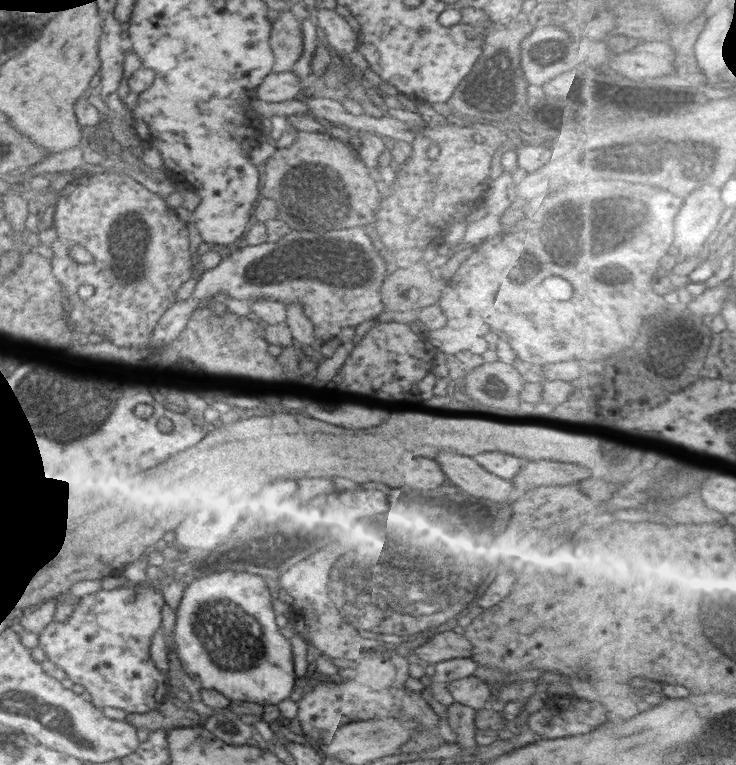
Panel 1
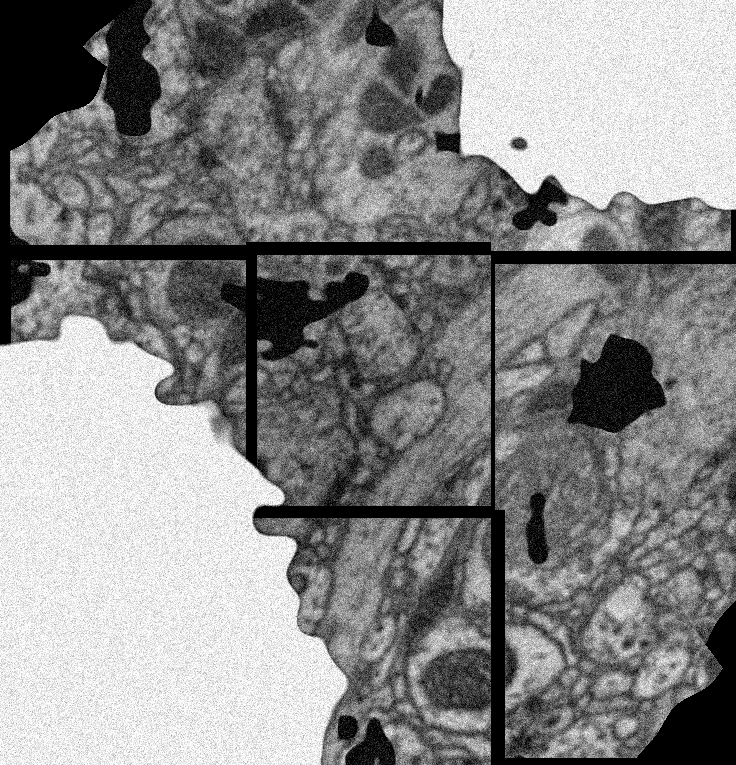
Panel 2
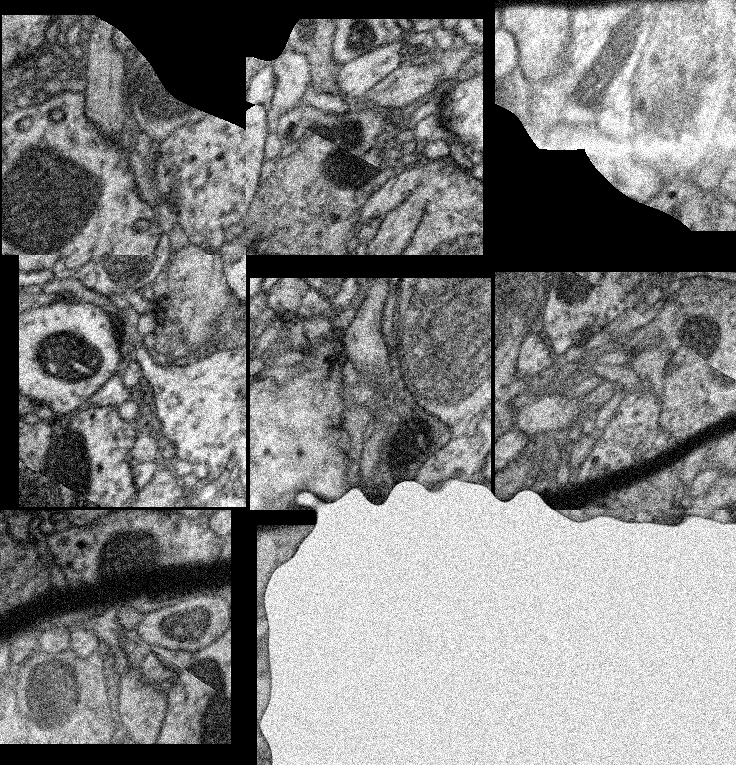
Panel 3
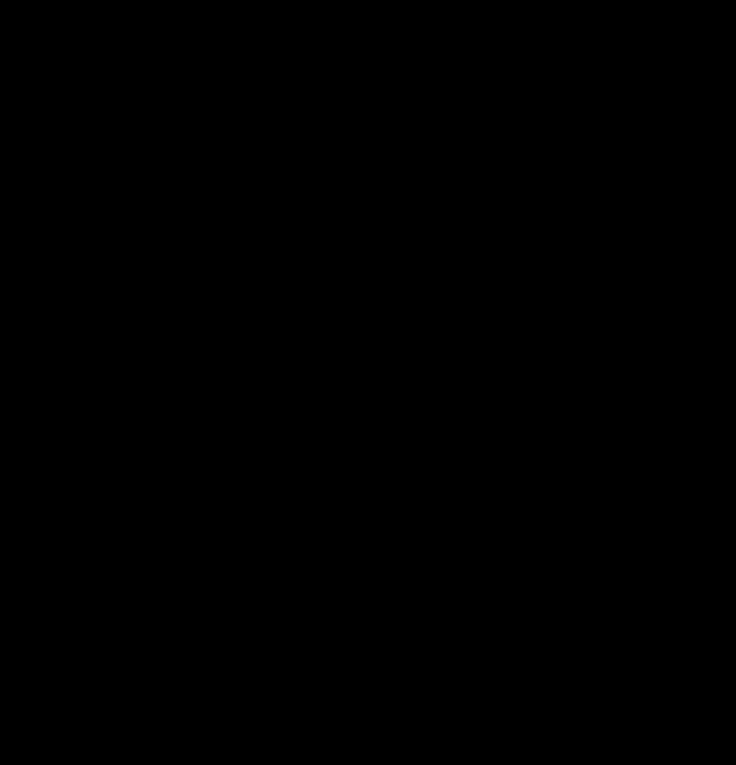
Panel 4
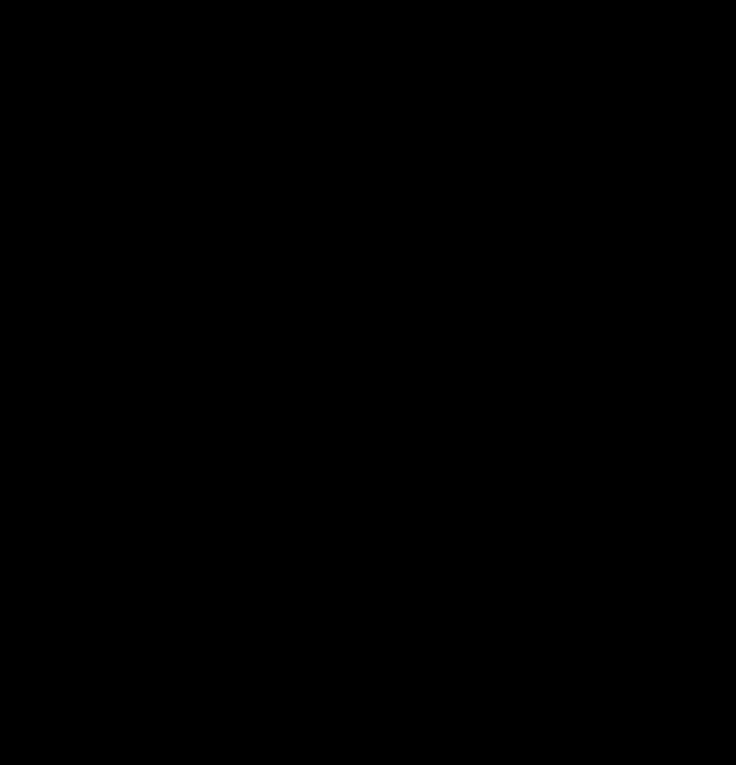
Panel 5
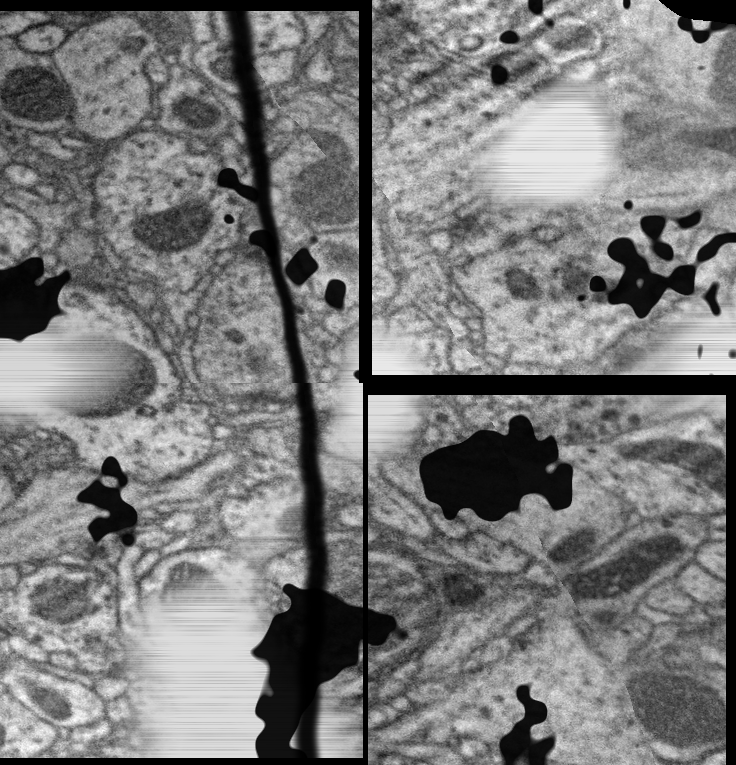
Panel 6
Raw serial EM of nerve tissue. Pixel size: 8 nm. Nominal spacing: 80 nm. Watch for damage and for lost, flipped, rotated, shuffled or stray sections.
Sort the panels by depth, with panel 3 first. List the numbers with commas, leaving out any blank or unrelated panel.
3, 6, 2, 1

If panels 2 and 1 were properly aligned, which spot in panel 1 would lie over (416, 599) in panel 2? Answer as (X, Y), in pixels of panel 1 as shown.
(252, 533)

